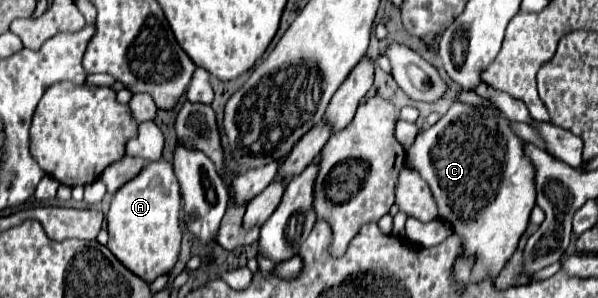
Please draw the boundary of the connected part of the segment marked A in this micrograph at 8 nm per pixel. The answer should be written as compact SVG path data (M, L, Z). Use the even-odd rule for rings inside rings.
M167 160L149 162L133 180L123 184L111 200L107 212L107 232L109 250L127 266L131 272L141 274L143 280L153 282L159 274L169 272L179 254L181 246L181 194L175 182L173 166Z

